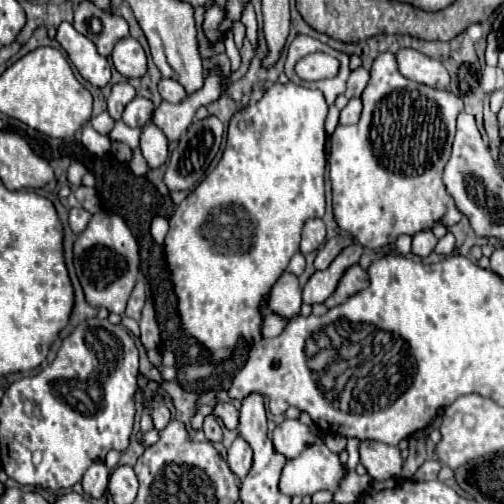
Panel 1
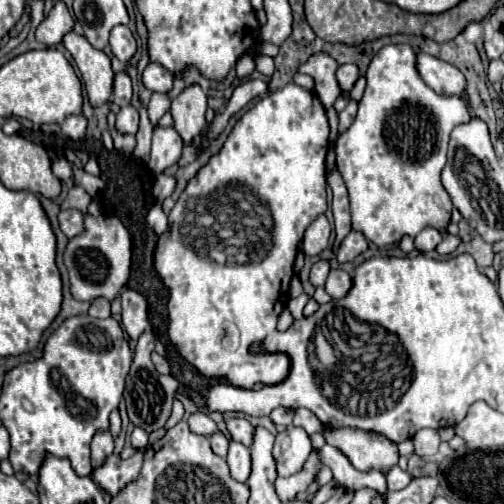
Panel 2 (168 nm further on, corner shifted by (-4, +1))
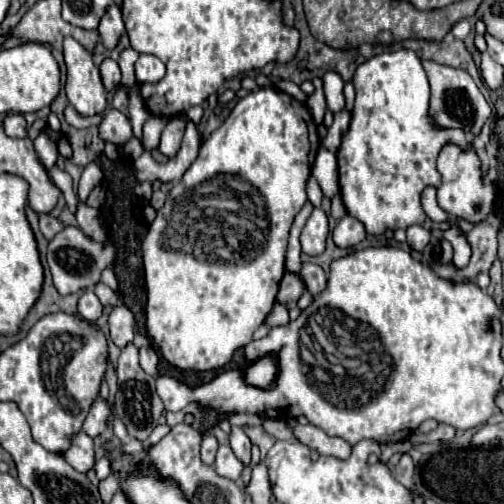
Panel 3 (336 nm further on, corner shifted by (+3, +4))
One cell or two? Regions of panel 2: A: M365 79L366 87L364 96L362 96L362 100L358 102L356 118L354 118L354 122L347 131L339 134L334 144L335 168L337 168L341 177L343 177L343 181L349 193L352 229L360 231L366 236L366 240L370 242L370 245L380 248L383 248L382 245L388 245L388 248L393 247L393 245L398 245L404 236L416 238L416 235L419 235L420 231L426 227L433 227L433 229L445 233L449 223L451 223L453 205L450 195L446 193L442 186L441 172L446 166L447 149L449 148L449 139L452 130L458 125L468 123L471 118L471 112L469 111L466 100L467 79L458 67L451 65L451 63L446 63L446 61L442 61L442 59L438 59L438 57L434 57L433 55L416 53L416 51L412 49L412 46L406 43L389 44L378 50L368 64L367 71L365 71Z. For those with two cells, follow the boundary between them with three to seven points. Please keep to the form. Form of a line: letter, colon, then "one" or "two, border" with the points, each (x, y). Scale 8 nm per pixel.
A: two, border (417, 53), (416, 69), (420, 77), (431, 88), (438, 94), (455, 95), (465, 98)

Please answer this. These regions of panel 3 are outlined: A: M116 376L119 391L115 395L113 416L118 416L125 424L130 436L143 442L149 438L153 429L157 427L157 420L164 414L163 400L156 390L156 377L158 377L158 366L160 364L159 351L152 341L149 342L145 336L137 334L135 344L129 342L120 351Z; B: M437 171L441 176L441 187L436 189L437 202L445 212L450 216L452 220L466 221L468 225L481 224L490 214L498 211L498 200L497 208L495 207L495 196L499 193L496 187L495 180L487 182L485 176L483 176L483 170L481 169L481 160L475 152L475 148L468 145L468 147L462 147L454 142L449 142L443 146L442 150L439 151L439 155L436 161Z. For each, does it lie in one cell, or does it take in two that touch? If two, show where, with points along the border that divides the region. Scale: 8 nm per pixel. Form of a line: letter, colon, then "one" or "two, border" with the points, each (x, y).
A: two, border (135, 343), (138, 348), (139, 364), (155, 377)
B: one

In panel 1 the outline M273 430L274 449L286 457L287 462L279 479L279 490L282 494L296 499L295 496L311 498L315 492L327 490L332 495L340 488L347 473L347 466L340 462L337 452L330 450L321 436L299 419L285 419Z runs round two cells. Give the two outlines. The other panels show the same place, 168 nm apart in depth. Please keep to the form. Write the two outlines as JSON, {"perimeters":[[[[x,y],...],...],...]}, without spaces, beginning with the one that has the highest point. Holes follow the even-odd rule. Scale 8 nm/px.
{"perimeters":[[[[285,419],[273,430],[274,449],[286,459],[296,458],[306,447],[317,443],[321,436],[299,419]]],[[[318,440],[303,450],[296,458],[287,459],[286,465],[280,475],[279,490],[282,494],[296,499],[295,496],[306,499],[311,498],[315,492],[327,490],[332,495],[340,488],[342,480],[347,473],[347,466],[340,462],[340,456],[337,452],[330,450],[323,440]]]]}

